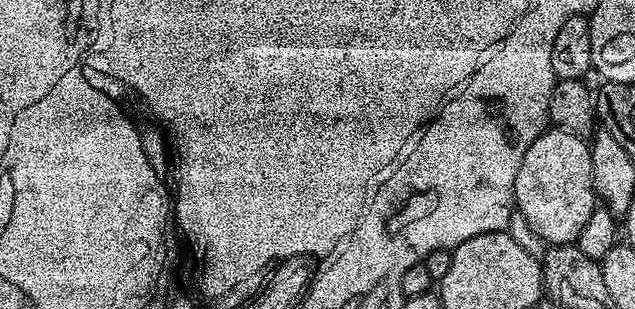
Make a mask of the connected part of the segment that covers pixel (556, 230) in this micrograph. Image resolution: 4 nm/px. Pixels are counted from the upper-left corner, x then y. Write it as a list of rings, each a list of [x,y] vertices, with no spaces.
[[[559,128],[545,129],[543,134],[526,148],[522,168],[514,180],[515,209],[524,222],[548,246],[566,246],[575,243],[586,228],[590,212],[598,205],[592,186],[590,146],[585,139]]]

